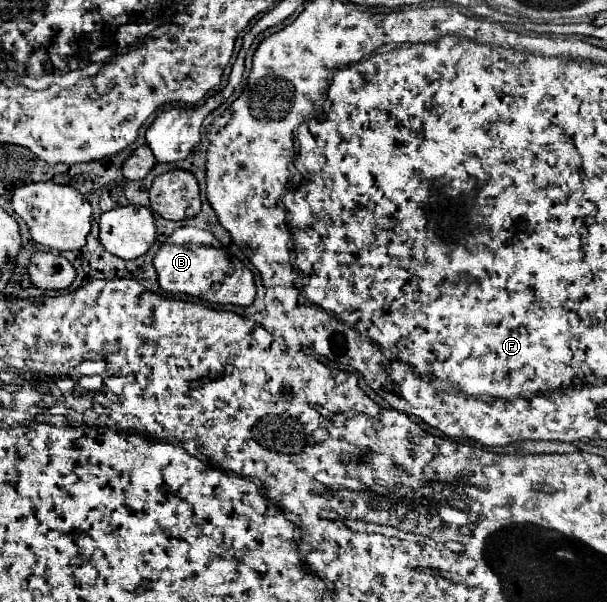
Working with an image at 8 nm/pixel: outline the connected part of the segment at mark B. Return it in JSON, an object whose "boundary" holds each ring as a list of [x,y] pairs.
{"boundary":[[[192,226],[178,228],[168,236],[168,240],[154,256],[154,268],[158,274],[160,288],[172,294],[200,298],[210,304],[250,306],[256,296],[252,272],[240,260],[232,260],[222,248],[206,246],[202,242],[216,242],[216,238],[210,232]]]}

